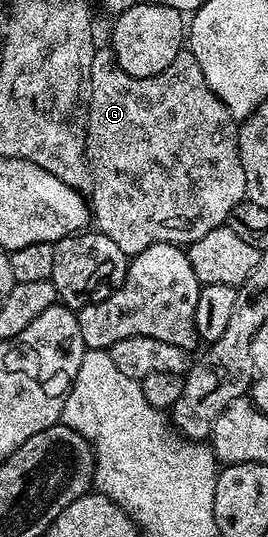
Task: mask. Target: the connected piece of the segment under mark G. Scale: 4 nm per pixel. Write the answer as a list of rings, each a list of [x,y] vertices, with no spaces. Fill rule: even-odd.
[[[110,47],[97,48],[94,55],[94,63],[90,67],[92,76],[92,98],[88,104],[88,134],[86,135],[86,147],[84,152],[88,155],[88,166],[92,172],[92,188],[90,190],[90,213],[94,218],[94,225],[99,232],[104,233],[110,239],[114,239],[118,251],[135,255],[146,251],[154,243],[170,243],[187,247],[192,242],[202,239],[206,231],[214,231],[219,225],[225,224],[228,216],[234,211],[239,201],[245,200],[246,171],[242,171],[242,159],[238,151],[238,121],[230,115],[228,108],[210,91],[210,83],[206,83],[206,75],[202,75],[202,67],[198,67],[198,59],[187,51],[181,51],[162,71],[153,77],[135,77],[126,75],[116,65],[116,56]]]

